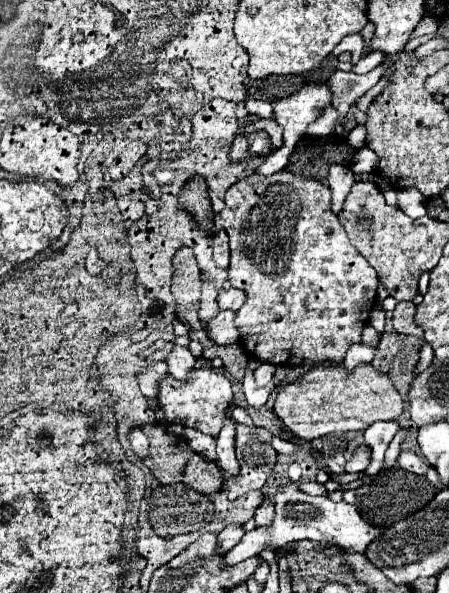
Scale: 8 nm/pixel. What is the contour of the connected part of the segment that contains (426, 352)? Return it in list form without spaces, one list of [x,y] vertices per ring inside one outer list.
[[[423,345],[421,353],[419,353],[419,363],[417,363],[417,373],[421,373],[425,367],[429,367],[433,361],[433,347],[431,345]]]

